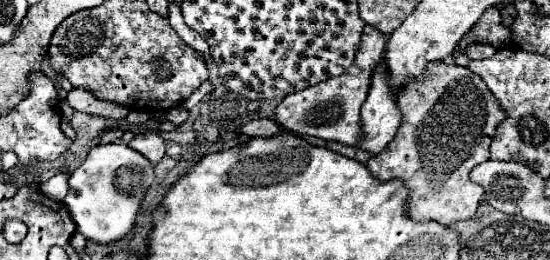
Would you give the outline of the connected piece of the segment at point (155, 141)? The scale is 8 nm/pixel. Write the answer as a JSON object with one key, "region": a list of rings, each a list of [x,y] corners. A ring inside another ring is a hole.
{"region":[[[147,132],[147,134],[137,134],[131,142],[131,148],[141,152],[149,162],[159,162],[165,156],[165,140],[159,134]]]}

